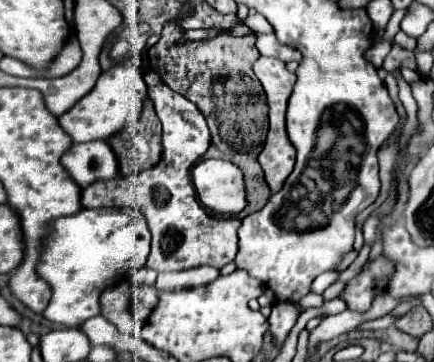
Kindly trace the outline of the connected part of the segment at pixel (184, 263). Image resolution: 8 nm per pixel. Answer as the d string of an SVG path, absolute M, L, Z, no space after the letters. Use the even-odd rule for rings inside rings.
M167 85L149 89L149 97L155 105L155 113L163 125L163 155L159 163L147 171L131 177L113 177L109 181L95 181L81 193L83 207L131 207L139 209L151 229L151 253L147 257L149 269L155 271L185 271L201 265L221 269L231 263L237 253L237 229L239 217L215 217L199 201L193 189L191 169L205 155L211 143L211 135L203 113L195 103L175 93Z

